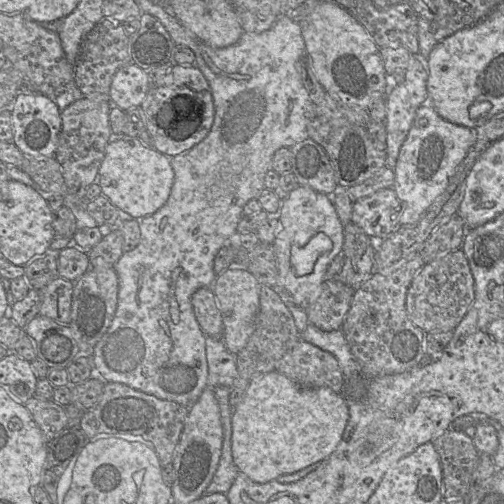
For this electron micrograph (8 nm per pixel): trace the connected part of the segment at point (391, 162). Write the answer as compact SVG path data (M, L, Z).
M420 53L412 54L409 64L405 69L405 79L401 84L396 85L392 89L388 89L386 95L386 165L393 169L395 168L399 151L404 143L408 132L412 126L417 109L428 103L427 92L428 80L428 63L427 58Z

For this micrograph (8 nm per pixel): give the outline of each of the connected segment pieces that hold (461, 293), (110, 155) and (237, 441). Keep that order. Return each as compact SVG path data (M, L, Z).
M459 248L424 264L408 288L406 309L410 320L424 333L454 331L474 296L474 278L464 251Z
M111 133L99 168L97 182L101 187L101 194L104 194L120 211L133 219L139 219L155 213L166 203L174 182L174 171L168 156L157 151L154 147L146 146L138 137Z
M277 370L264 373L250 380L248 388L242 401L239 403L232 417L232 455L239 472L243 473L250 480L256 483L267 483L276 480L278 477L297 472L311 464L319 463L328 458L337 448L341 441L345 427L349 419L347 401L342 392L335 392L330 387L305 387L297 384L289 377Z

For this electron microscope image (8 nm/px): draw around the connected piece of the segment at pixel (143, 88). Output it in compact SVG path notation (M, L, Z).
M134 63L121 67L113 76L110 88L112 105L123 111L132 107L140 107L150 88L148 72Z

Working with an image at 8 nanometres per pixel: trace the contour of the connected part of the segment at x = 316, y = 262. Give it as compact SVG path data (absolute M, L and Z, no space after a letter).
M298 185L280 205L279 227L273 243L280 290L306 308L320 295L327 268L342 253L344 233L331 196Z

